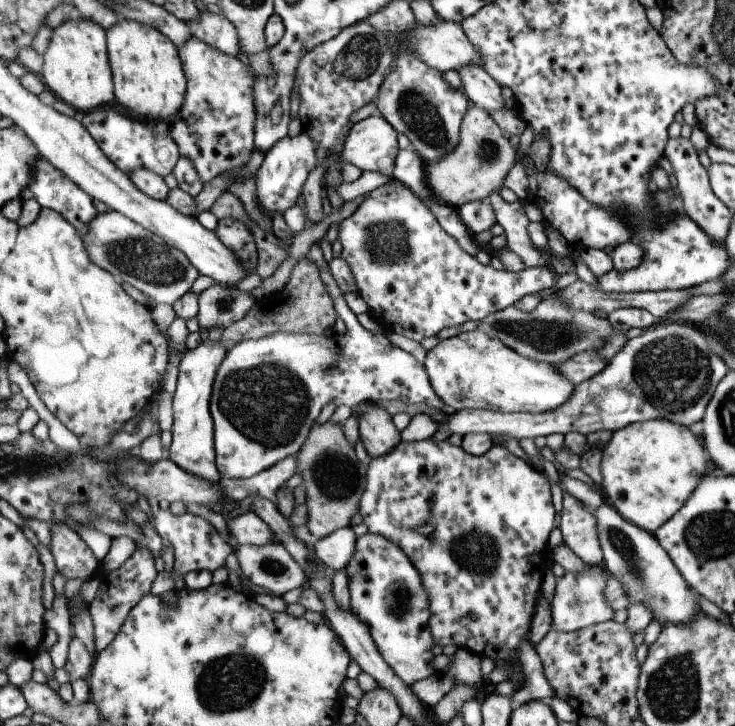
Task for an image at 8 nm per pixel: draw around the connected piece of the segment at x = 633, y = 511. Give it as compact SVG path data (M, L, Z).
M663 419L635 422L617 430L601 450L604 502L615 506L623 518L652 534L693 496L708 461L693 429Z

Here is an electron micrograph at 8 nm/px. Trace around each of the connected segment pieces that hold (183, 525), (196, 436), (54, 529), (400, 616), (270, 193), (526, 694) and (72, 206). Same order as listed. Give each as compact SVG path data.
M159 509L154 517L154 525L157 529L157 534L166 543L171 543L174 546L174 567L172 572L160 572L155 580L152 588L152 593L156 595L164 595L165 592L174 590L177 586L177 580L182 577L185 579L190 572L207 572L215 573L222 571L225 567L225 560L229 554L234 553L235 548L231 547L228 542L225 542L219 532L207 521L200 516L183 514L183 516L175 516L171 509Z
M219 340L205 341L189 349L179 366L179 378L174 394L175 422L172 443L166 454L177 466L207 482L219 482L222 475L216 461L214 437L214 415L211 412L211 398L219 366L227 355L227 347Z
M51 524L50 550L55 558L56 568L65 578L89 579L96 575L100 561L93 550L69 524Z
M369 531L359 537L358 548L346 569L352 611L370 626L373 640L395 674L411 686L435 673L430 591L410 555L398 543Z
M300 132L293 137L282 138L269 152L267 158L257 171L257 196L261 202L261 208L267 218L273 218L275 214L284 215L286 210L293 208L303 192L303 186L307 182L307 176L319 165L317 162L319 142L311 138L311 134Z
M531 641L522 642L518 651L520 664L524 672L524 685L519 692L510 696L513 710L521 708L529 701L551 700L553 696L556 696L549 678L545 676L545 668L543 668L541 657Z
M41 155L35 182L31 182L29 189L43 208L59 211L82 236L87 234L87 228L99 214L94 198Z

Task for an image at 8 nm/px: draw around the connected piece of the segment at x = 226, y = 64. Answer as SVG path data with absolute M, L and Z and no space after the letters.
M196 37L178 49L190 88L179 121L169 126L171 138L178 142L180 155L193 160L203 184L207 184L228 170L245 168L251 162L256 149L256 72L239 58Z

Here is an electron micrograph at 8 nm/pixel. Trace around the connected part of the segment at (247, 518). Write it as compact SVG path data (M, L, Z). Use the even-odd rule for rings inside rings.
M246 512L228 522L231 534L238 541L238 546L245 544L269 546L275 544L278 536L271 526L257 513Z

